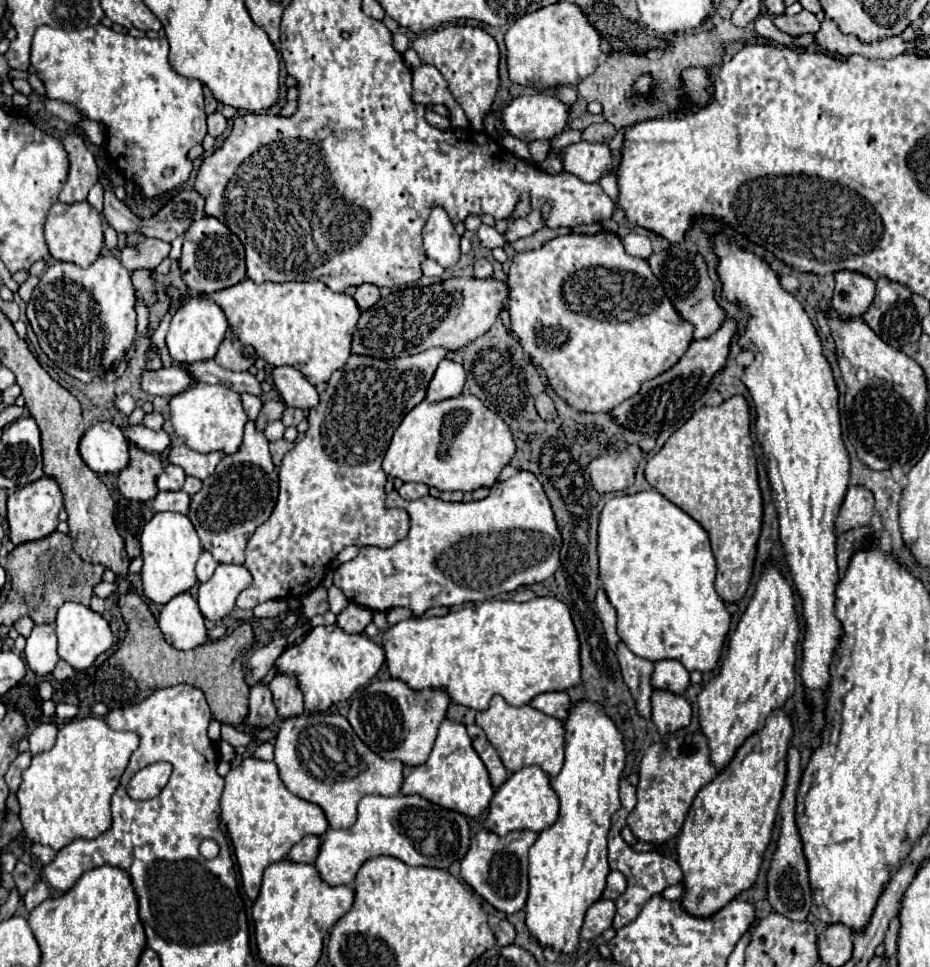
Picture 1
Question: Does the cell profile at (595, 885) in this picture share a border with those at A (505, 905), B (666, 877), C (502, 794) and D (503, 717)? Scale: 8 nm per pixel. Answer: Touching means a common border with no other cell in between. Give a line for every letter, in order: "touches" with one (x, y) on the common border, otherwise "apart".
A: touches (527, 871)
B: touches (610, 822)
C: touches (558, 809)
D: touches (563, 751)

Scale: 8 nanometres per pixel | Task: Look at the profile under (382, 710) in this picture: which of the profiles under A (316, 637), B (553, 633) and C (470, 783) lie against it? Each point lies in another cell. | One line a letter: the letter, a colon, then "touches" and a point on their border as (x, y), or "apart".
A: touches (360, 687)
B: touches (423, 688)
C: touches (432, 747)

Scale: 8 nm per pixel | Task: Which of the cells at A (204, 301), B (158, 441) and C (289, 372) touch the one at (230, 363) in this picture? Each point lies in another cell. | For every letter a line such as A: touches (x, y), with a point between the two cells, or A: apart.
A: touches (220, 344)
B: apart
C: apart

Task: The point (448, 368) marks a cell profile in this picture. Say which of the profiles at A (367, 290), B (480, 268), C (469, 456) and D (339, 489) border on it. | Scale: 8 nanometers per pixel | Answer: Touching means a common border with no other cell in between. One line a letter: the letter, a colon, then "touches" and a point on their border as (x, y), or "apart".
A: apart
B: apart
C: touches (443, 398)
D: touches (433, 376)

